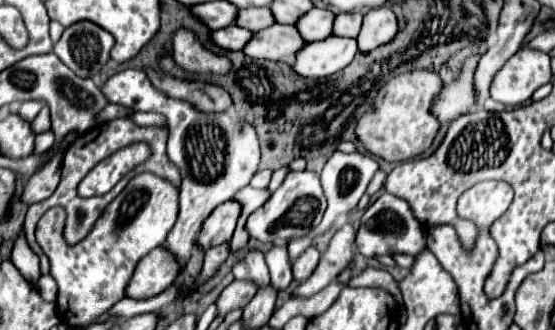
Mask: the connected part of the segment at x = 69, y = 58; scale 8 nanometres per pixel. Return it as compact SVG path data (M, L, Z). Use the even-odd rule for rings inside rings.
M78 21L64 29L60 41L54 45L54 53L78 77L94 77L102 71L102 67L110 59L112 47L114 47L114 37L108 31L104 31L100 25L96 25L92 21Z

